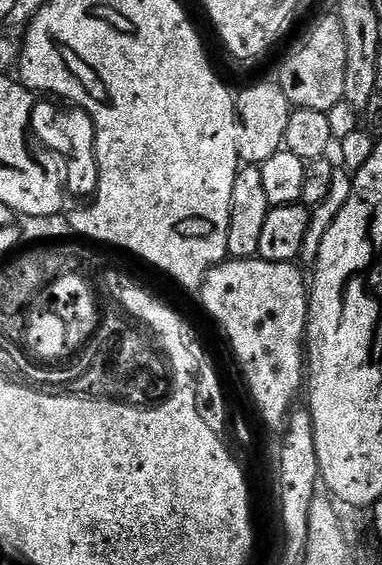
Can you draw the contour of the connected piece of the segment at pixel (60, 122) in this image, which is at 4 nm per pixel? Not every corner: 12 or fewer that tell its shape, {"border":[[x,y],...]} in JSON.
{"border":[[37,102],[33,136],[65,162],[69,196],[95,196],[96,130],[77,107]]}

